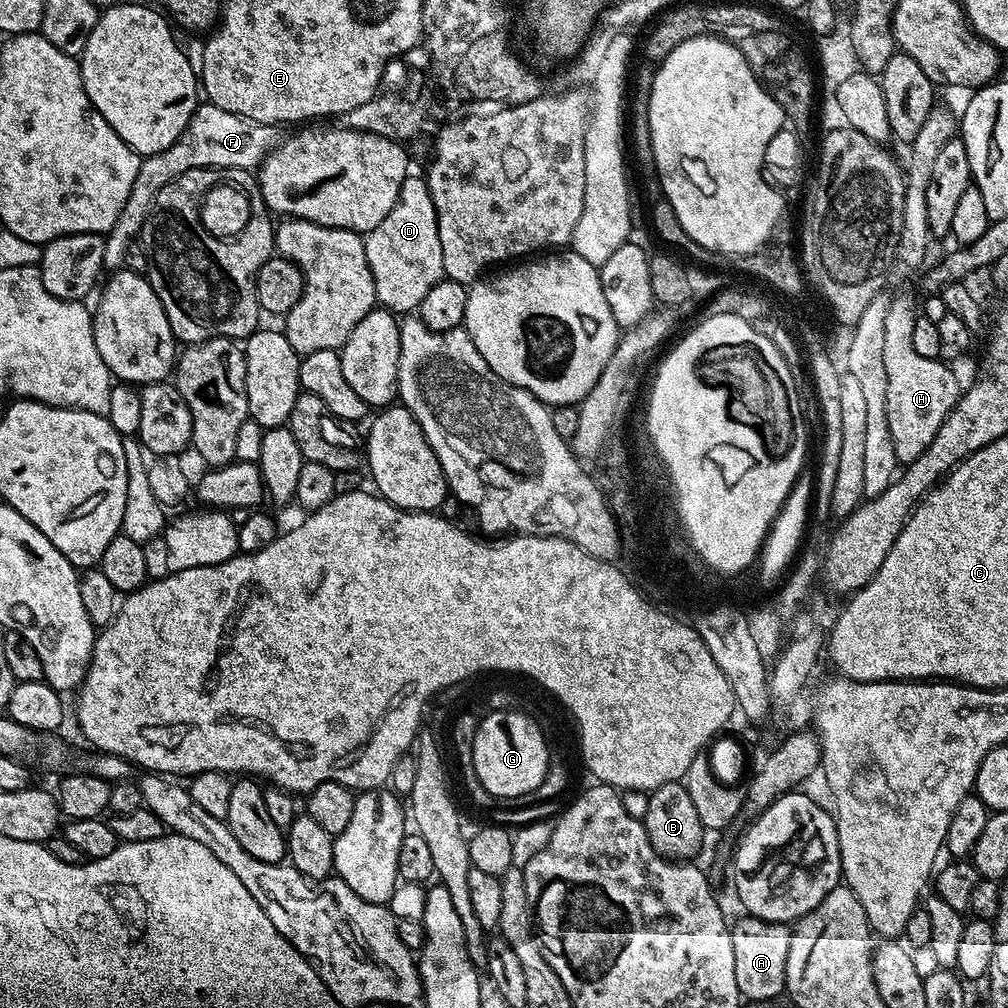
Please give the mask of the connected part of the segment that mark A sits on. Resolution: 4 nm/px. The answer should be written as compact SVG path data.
M741 915L737 924L731 925L734 942L734 978L738 978L738 990L745 1001L772 1000L785 991L786 958L790 954L790 938L792 928L788 924L772 924L769 920L760 920L756 916Z

